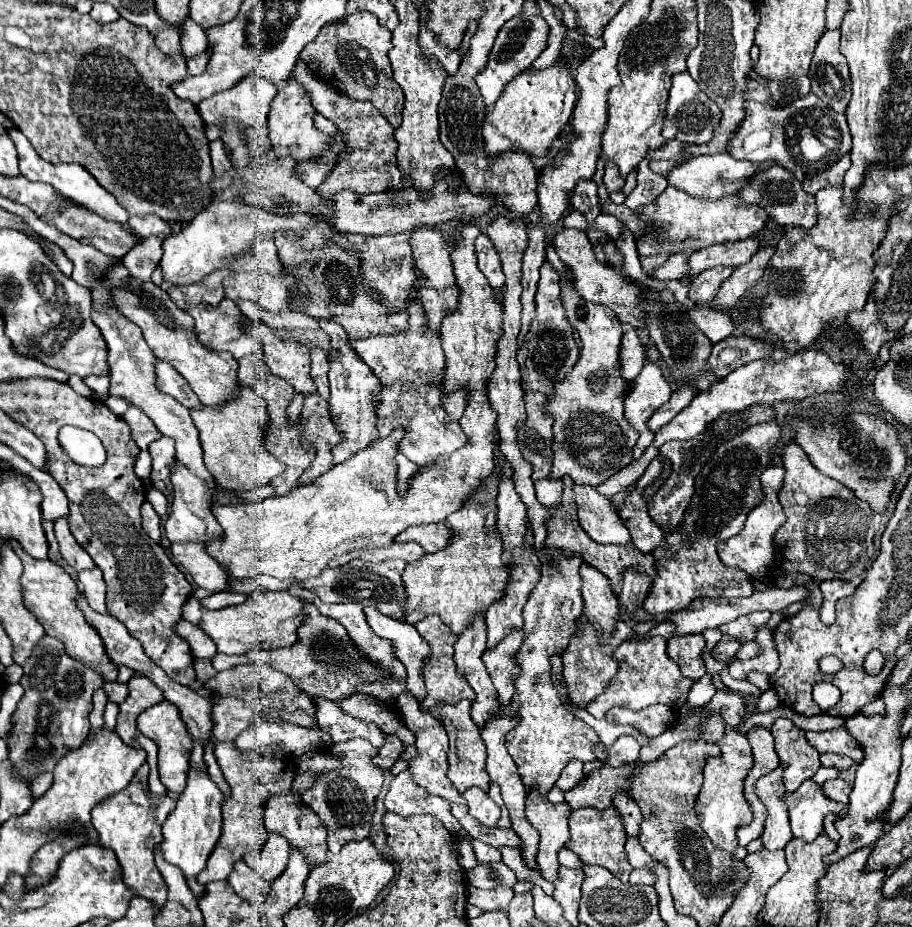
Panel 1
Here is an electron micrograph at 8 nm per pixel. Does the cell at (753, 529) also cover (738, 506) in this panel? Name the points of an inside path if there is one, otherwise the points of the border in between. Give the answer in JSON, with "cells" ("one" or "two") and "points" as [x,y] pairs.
{"cells":"two","points":[[718,548],[720,542],[725,542],[743,529],[749,511],[761,502],[762,487],[760,478],[762,475]]}

